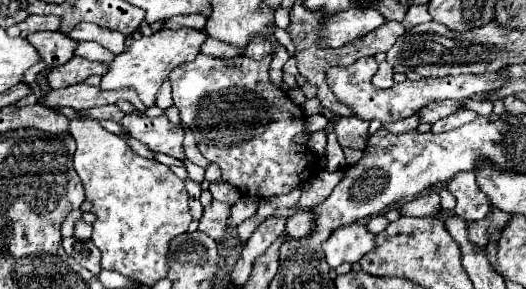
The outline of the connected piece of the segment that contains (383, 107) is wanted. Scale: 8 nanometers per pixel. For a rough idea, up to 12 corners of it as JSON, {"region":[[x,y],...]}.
{"region":[[374,57],[330,67],[336,99],[364,121],[416,115],[440,99],[506,85],[494,73],[374,87]]}

